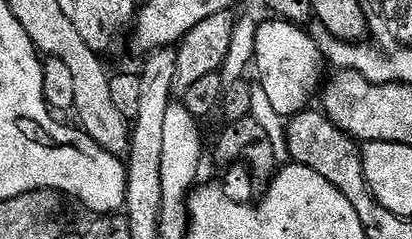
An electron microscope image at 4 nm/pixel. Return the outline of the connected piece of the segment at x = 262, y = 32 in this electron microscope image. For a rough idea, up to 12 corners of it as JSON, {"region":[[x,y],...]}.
{"region":[[262,21],[254,67],[289,119],[321,88],[325,54],[301,26]]}

